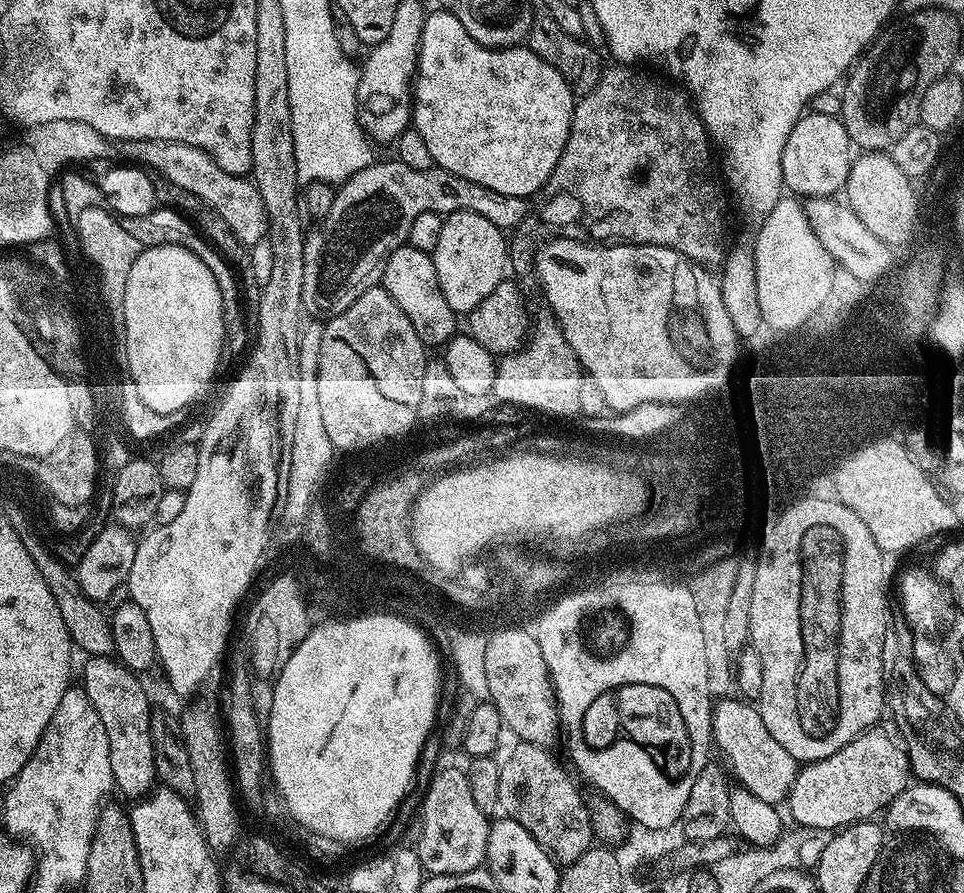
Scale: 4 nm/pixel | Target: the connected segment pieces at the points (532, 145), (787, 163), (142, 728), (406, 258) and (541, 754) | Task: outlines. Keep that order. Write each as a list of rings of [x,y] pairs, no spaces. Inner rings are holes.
[[[443,10],[435,11],[427,13],[425,26],[422,30],[414,87],[411,94],[411,123],[418,130],[418,134],[422,134],[427,148],[430,149],[432,163],[435,167],[444,168],[448,172],[453,172],[458,178],[469,179],[470,182],[490,187],[491,190],[496,190],[501,194],[532,198],[535,192],[537,195],[543,189],[544,184],[550,178],[550,174],[554,170],[554,166],[558,162],[558,158],[568,141],[570,126],[572,125],[572,112],[576,109],[576,100],[573,97],[570,86],[564,81],[562,74],[558,74],[558,70],[554,70],[554,66],[542,62],[542,58],[538,58],[538,54],[534,54],[531,48],[527,46],[487,48],[478,42],[474,42],[474,38],[470,38],[466,26],[462,26],[462,22],[455,14]],[[444,82],[448,84],[446,92],[444,94],[436,94],[436,92],[442,92],[440,86]]]
[[[809,111],[801,116],[800,121],[790,130],[790,138],[786,138],[786,146],[782,150],[782,174],[784,186],[789,193],[800,198],[835,197],[848,183],[848,175],[852,169],[854,145],[848,139],[846,126],[840,116],[827,116],[821,112]]]
[[[92,656],[84,664],[85,694],[94,702],[102,726],[106,726],[106,738],[110,742],[110,770],[118,792],[131,798],[143,798],[153,791],[157,783],[154,766],[154,746],[150,738],[150,722],[153,709],[148,708],[148,692],[137,673],[125,668],[112,656]]]
[[[407,246],[394,250],[386,262],[382,286],[390,294],[390,298],[398,302],[398,310],[402,310],[406,318],[410,318],[410,326],[414,326],[424,345],[444,346],[457,335],[458,313],[450,306],[450,302],[446,302],[442,286],[438,286],[438,270],[434,270],[434,262],[429,253]]]
[[[523,742],[515,746],[517,748],[508,757],[503,757],[500,765],[502,779],[498,781],[498,798],[503,815],[514,818],[514,822],[522,822],[522,826],[526,826],[530,834],[534,834],[536,841],[551,854],[557,865],[567,866],[578,862],[578,858],[582,858],[582,854],[586,854],[586,850],[594,844],[592,823],[588,814],[589,805],[586,802],[584,804],[575,784],[563,766],[552,757],[553,753],[549,749]]]

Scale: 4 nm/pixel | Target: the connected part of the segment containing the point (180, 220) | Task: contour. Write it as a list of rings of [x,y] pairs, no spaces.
[[[158,206],[154,211],[138,217],[123,217],[123,224],[134,238],[138,238],[141,249],[164,247],[173,244],[179,248],[185,248],[195,254],[214,274],[218,286],[222,289],[222,306],[224,307],[224,322],[229,333],[236,332],[240,328],[240,304],[242,305],[242,288],[238,283],[238,276],[232,273],[233,265],[220,254],[219,251],[198,231],[197,225],[191,224],[180,212],[172,208]]]

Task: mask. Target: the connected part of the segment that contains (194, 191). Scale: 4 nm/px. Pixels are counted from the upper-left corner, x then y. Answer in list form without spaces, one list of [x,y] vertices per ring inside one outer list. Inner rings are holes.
[[[133,140],[127,145],[127,148],[129,161],[147,166],[156,176],[157,174],[165,176],[174,187],[181,188],[182,191],[204,200],[206,206],[204,208],[220,216],[242,245],[258,244],[267,237],[268,211],[266,206],[256,206],[256,208],[254,206],[248,206],[248,208],[236,206],[236,204],[263,204],[261,194],[248,176],[226,174],[226,170],[222,170],[222,166],[218,166],[218,162],[209,152],[203,152],[201,148],[186,146],[178,142]]]

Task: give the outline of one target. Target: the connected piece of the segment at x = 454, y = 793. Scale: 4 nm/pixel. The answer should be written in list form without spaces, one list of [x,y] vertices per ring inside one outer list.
[[[441,767],[427,781],[424,802],[418,812],[420,839],[415,845],[415,848],[417,848],[414,856],[420,865],[424,867],[424,871],[428,876],[466,874],[485,863],[484,855],[486,854],[486,842],[488,841],[489,817],[484,816],[482,810],[478,810],[478,806],[474,803],[474,797],[470,794],[467,771],[463,767],[443,768]]]

